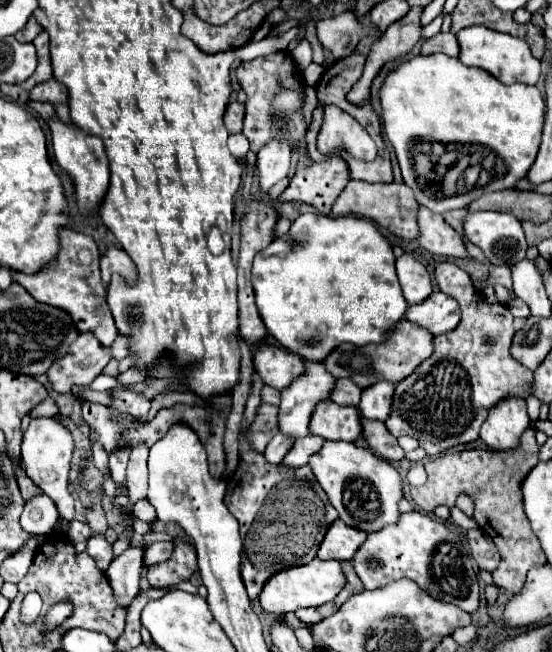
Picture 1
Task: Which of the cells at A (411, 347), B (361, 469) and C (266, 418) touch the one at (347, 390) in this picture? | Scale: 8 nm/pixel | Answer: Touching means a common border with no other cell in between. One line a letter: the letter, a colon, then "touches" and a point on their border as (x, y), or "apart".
A: touches (351, 380)
B: apart
C: apart

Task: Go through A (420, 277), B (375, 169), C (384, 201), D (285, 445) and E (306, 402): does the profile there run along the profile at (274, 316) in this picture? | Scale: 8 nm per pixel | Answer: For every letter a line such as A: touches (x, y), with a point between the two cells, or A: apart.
A: touches (400, 283)
B: apart
C: touches (356, 216)
D: apart
E: touches (313, 361)

